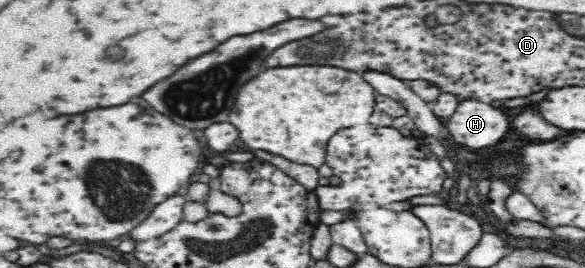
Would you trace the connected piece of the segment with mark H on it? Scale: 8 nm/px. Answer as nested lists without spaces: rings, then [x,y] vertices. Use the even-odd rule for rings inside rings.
[[[460,101],[456,113],[446,121],[454,139],[474,149],[496,147],[508,131],[508,117],[493,103]]]

